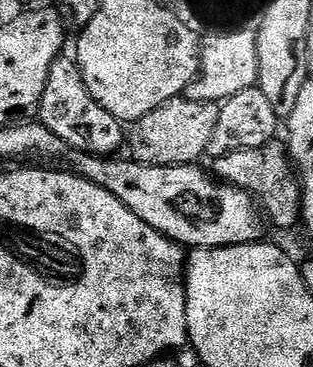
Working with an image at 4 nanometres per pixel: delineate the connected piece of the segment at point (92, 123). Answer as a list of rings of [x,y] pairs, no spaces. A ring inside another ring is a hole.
[[[61,53],[54,61],[50,77],[46,77],[46,93],[42,93],[38,114],[38,122],[57,135],[65,148],[112,157],[119,152],[116,151],[119,147],[125,146],[125,124],[116,119],[114,113],[106,113],[106,109],[90,97],[90,89],[86,89],[80,67],[71,54]]]

